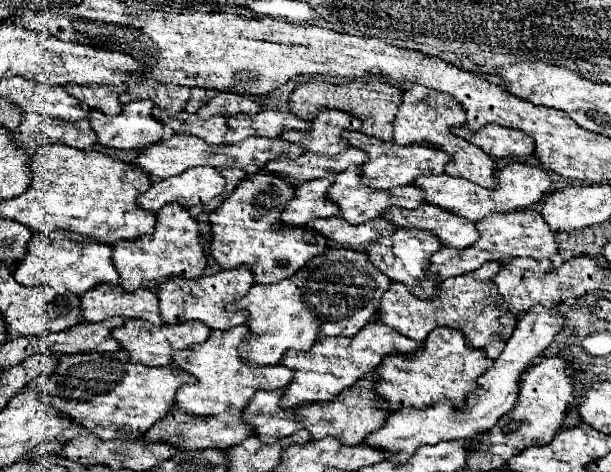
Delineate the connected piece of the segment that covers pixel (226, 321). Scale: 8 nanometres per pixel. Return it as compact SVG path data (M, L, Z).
M236 267L228 271L218 271L210 277L196 277L196 279L186 279L186 277L176 277L160 283L158 287L158 299L160 299L160 315L164 323L178 323L178 321L192 321L198 319L206 323L210 329L228 329L244 323L246 311L228 311L224 305L238 301L242 295L248 293L250 285L254 283L252 273L248 267Z

